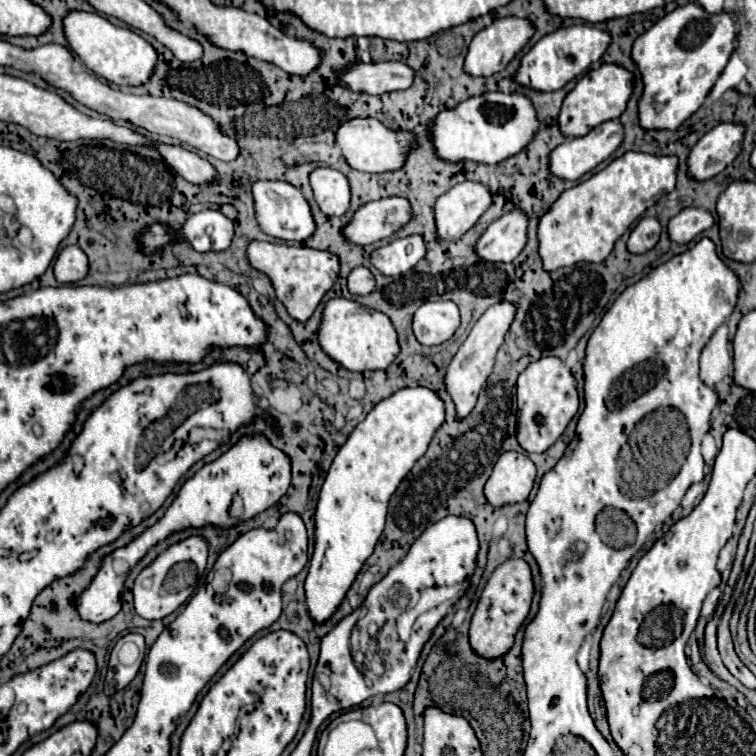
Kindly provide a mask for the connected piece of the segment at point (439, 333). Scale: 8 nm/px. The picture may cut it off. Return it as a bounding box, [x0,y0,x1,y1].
[414,300,460,346]

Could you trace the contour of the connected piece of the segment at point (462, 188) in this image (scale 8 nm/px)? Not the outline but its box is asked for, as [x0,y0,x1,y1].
[434,182,490,240]

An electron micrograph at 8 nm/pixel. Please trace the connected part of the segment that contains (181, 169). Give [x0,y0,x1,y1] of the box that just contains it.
[156,144,216,184]

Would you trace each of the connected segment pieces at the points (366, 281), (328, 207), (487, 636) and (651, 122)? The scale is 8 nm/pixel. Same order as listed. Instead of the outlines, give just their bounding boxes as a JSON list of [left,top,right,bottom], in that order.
[[346,266,376,296],[310,168,350,216],[470,558,534,658],[630,4,734,130]]

